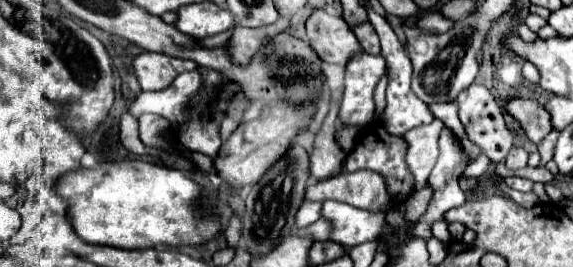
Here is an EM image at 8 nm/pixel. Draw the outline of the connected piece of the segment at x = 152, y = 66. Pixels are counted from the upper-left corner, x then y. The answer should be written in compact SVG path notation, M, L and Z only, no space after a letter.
M147 51L147 53L137 55L133 65L135 65L135 73L137 73L137 79L143 89L163 91L173 83L173 79L179 73L193 69L195 63L177 59L177 57L167 57L163 53Z

